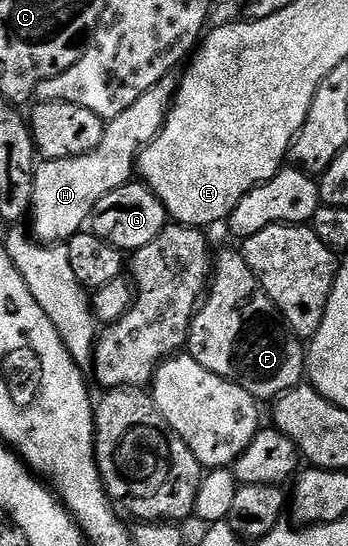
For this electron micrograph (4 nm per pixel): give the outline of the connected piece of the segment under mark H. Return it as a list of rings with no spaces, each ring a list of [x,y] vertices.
[[[178,76],[161,79],[161,83],[157,83],[157,87],[149,87],[149,91],[145,91],[145,95],[141,95],[141,99],[137,99],[129,111],[121,111],[117,119],[106,122],[107,130],[101,139],[101,147],[89,151],[89,155],[40,160],[36,164],[29,214],[29,229],[35,241],[46,246],[66,243],[90,222],[93,207],[97,207],[97,203],[101,203],[109,191],[117,191],[117,187],[132,180],[141,150],[161,131],[178,90]]]

